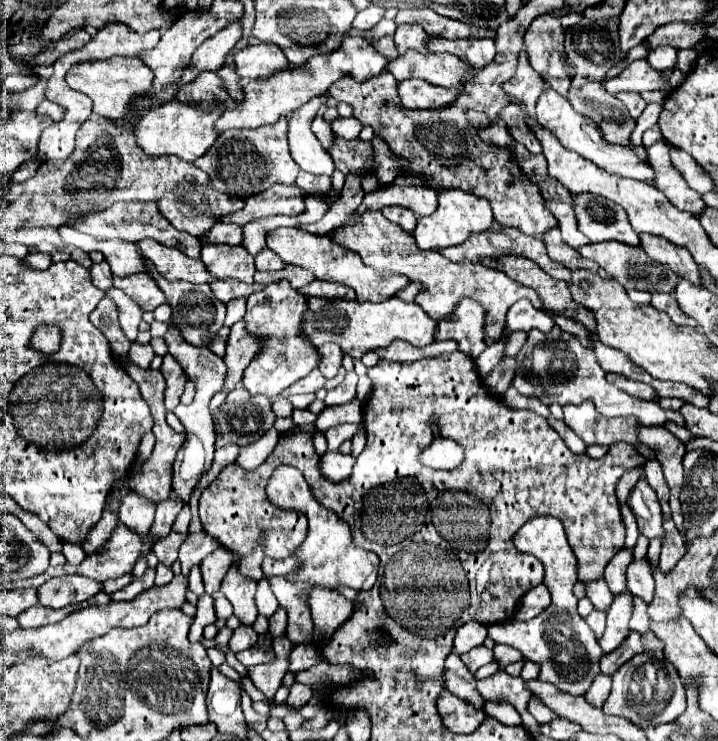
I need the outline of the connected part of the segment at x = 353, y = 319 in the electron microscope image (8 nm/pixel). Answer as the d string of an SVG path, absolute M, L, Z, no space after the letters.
M391 297L381 303L359 303L349 301L349 307L343 311L343 315L335 319L303 319L303 337L307 337L317 347L323 343L337 343L343 353L351 355L353 359L361 359L363 353L375 349L375 347L387 347L395 339L403 339L415 347L423 347L435 341L435 327L437 321L431 321L427 313L415 303L405 303L397 297Z

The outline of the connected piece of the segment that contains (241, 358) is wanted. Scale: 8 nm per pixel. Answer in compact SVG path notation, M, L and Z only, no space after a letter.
M239 321L231 327L229 333L229 341L227 341L227 351L223 361L227 363L229 375L225 381L225 391L233 391L235 385L241 381L245 367L251 363L251 359L255 357L255 353L259 353L259 349L263 347L263 337L257 337L253 333L247 331L245 321Z

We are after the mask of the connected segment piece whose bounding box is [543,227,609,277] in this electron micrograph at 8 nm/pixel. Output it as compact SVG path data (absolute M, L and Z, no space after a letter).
M555 227L555 229L547 229L547 233L543 235L543 243L545 243L545 247L547 247L549 257L551 257L553 261L559 261L561 265L567 265L567 269L589 267L589 269L597 271L601 277L609 277L603 269L595 267L595 265L593 265L593 261L583 259L583 257L581 257L573 247L569 247L567 243L563 243L561 233L559 233L559 229L557 229L557 227Z

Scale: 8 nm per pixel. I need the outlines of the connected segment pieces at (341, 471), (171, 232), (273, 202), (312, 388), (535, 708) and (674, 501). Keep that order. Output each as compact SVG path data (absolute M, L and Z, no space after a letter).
M327 451L321 457L321 471L329 481L337 483L337 481L343 481L351 475L353 463L355 463L355 459L351 455L343 455L341 451L333 451L333 453Z
M115 203L111 205L109 209L105 211L97 211L97 213L89 213L81 219L75 219L75 221L69 221L67 223L69 227L81 231L81 233L87 233L91 237L97 237L97 239L125 239L125 241L131 241L131 243L137 243L141 239L147 239L147 237L153 237L157 241L161 241L163 245L169 245L169 247L177 247L181 249L183 253L191 255L191 257L199 257L199 251L201 251L201 243L197 237L191 237L189 233L179 233L157 209L155 203Z
M273 185L257 195L245 197L245 207L227 217L219 217L219 223L245 225L255 217L265 215L297 215L303 211L303 193L297 185Z
M313 369L309 373L309 377L305 377L303 381L299 381L295 387L287 389L291 395L293 393L317 393L321 387L325 385L325 377L319 373L319 369Z
M531 699L529 701L529 713L537 719L537 723L545 723L545 721L553 721L557 715L555 713L551 713L549 709L545 709L543 705L541 705L541 701L537 701L537 699Z
M639 427L639 441L649 445L655 451L657 461L663 465L663 473L665 473L667 485L671 489L671 497L669 497L669 505L673 511L671 517L675 519L679 533L685 537L683 513L681 513L681 501L679 501L679 491L683 485L681 459L685 455L685 445L665 427Z

